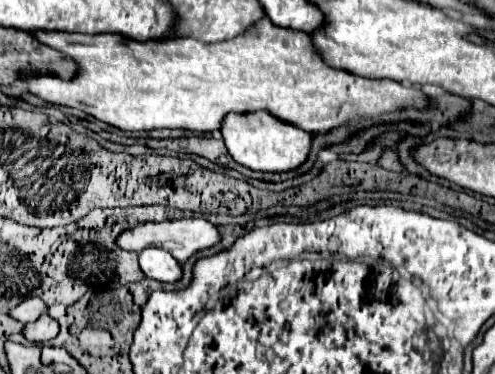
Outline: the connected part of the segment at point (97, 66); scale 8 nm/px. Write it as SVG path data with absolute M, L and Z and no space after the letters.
M263 16L261 20L251 24L243 34L239 34L239 36L235 36L231 40L213 42L213 44L207 44L207 42L201 42L201 40L195 40L195 38L189 38L189 36L187 38L183 38L183 36L177 36L177 38L153 38L153 40L145 40L145 42L127 38L123 34L75 34L75 32L35 30L35 32L31 32L31 36L35 40L39 40L41 44L45 44L45 46L49 46L49 48L69 56L77 64L75 76L71 76L71 78L59 78L53 72L21 74L21 82L27 84L31 94L43 98L45 102L53 102L53 104L61 104L61 106L71 106L71 108L83 110L85 114L91 114L91 116L95 116L97 120L101 120L105 124L111 124L115 128L129 130L129 132L133 132L133 130L155 130L155 128L181 128L181 130L191 130L191 132L213 132L213 130L219 130L219 124L221 124L221 120L223 120L223 116L227 112L249 112L249 110L259 110L259 108L267 108L269 112L273 112L273 116L277 116L277 118L281 118L281 120L285 120L289 124L295 124L301 130L325 132L325 130L331 130L331 128L341 126L341 124L353 124L353 122L357 122L361 118L373 118L373 116L379 116L379 114L385 114L385 112L393 112L393 110L399 110L399 108L407 108L407 106L425 108L427 106L427 96L419 88L403 86L403 84L393 82L393 80L377 80L377 78L355 76L355 74L351 74L347 70L339 70L339 68L331 68L331 66L323 64L323 60L311 48L311 40L309 40L309 36L305 32L271 24L271 20L267 16Z

